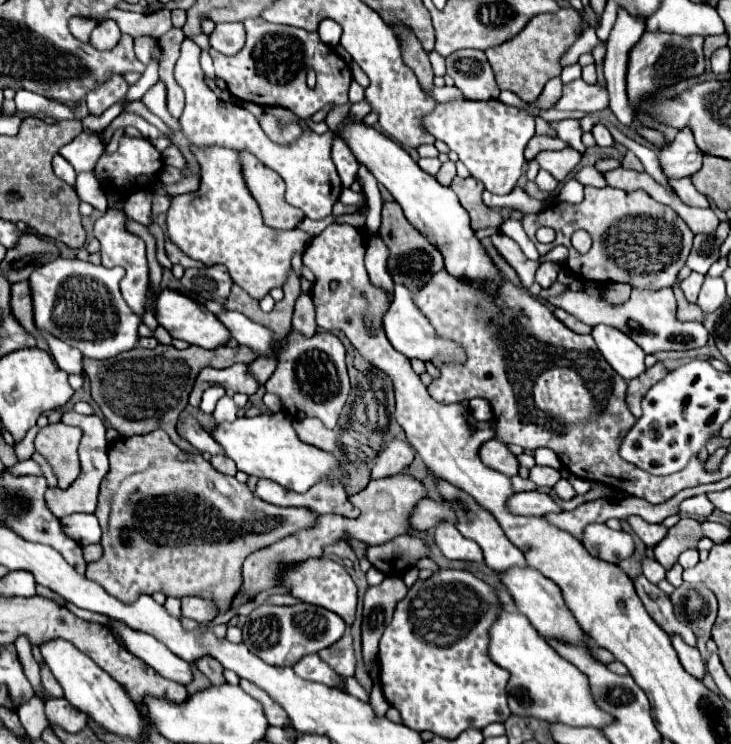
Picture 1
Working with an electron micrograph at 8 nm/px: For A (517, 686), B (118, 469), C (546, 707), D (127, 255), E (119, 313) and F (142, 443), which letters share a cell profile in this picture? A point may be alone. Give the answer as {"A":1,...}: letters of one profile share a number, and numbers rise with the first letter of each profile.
{"A":1,"B":2,"C":1,"D":3,"E":4,"F":2}

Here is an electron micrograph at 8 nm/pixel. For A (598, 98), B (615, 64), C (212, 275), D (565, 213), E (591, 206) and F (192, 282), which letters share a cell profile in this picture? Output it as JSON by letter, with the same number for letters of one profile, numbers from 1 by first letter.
{"A":1,"B":2,"C":3,"D":4,"E":4,"F":3}

